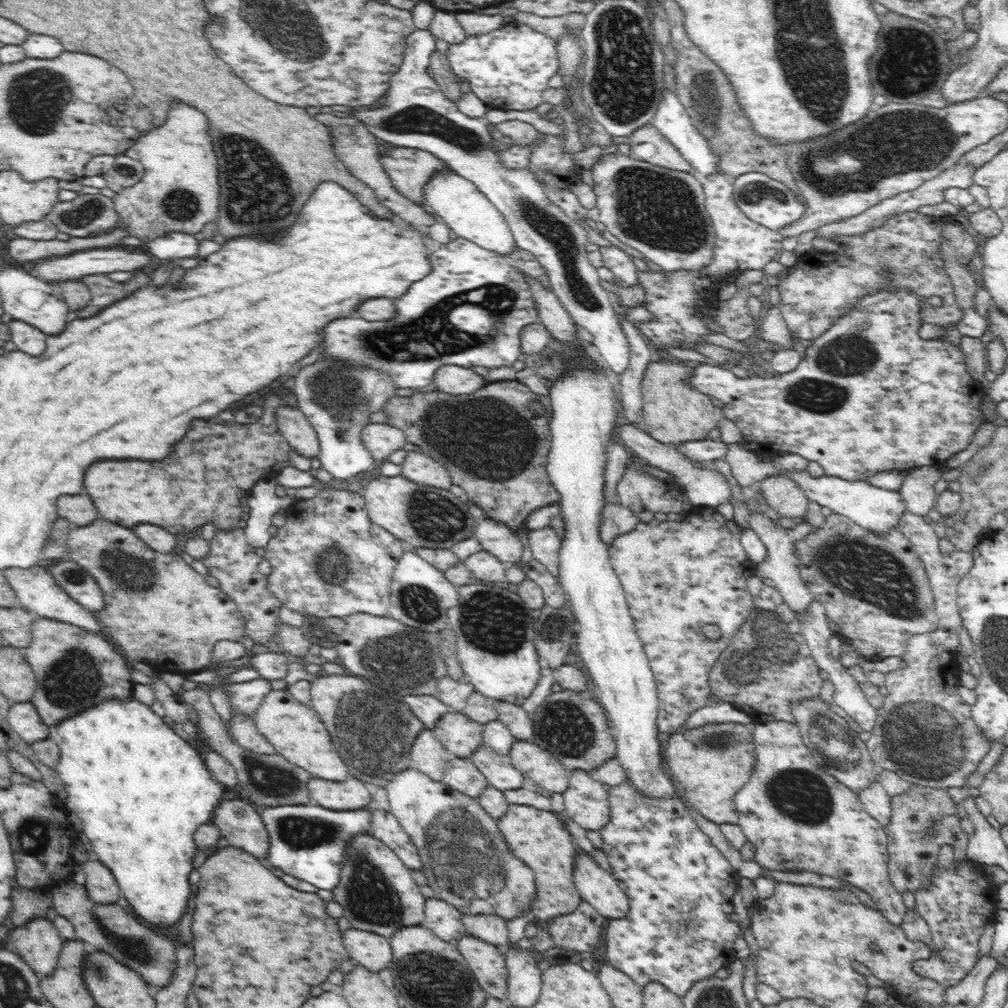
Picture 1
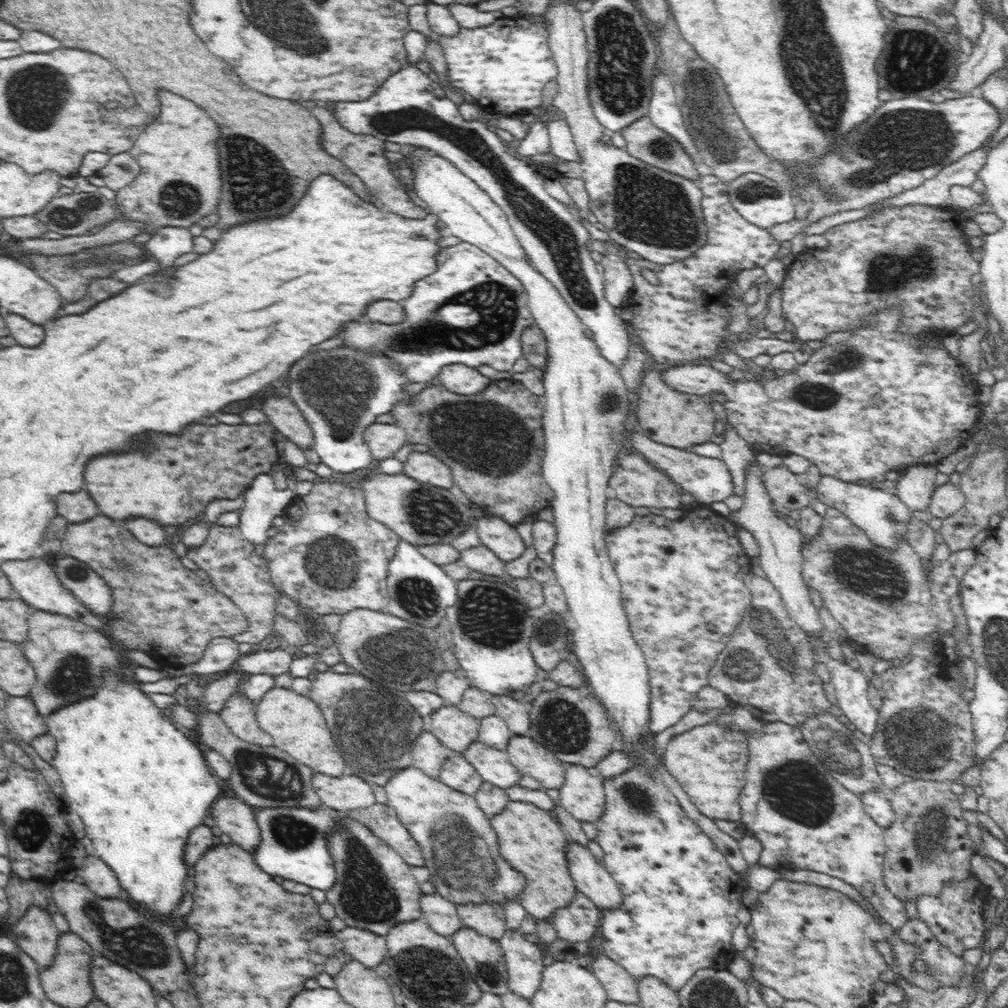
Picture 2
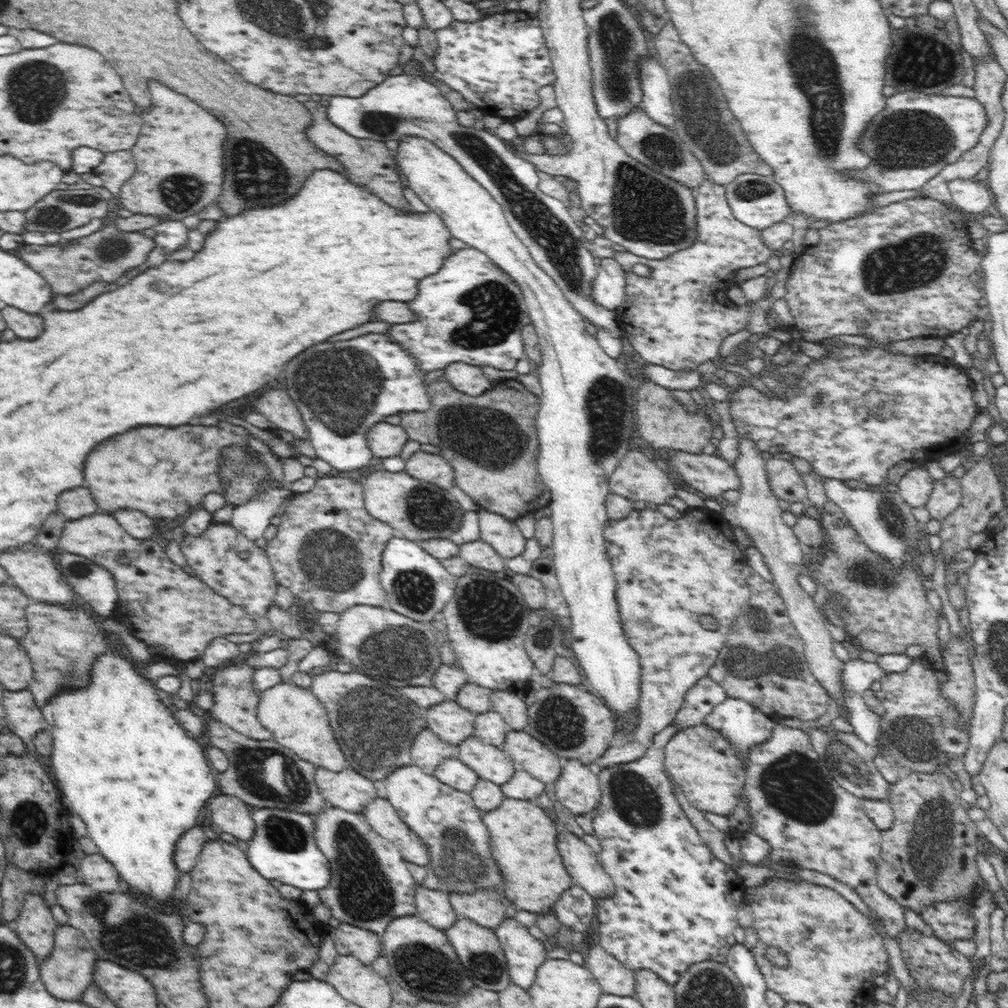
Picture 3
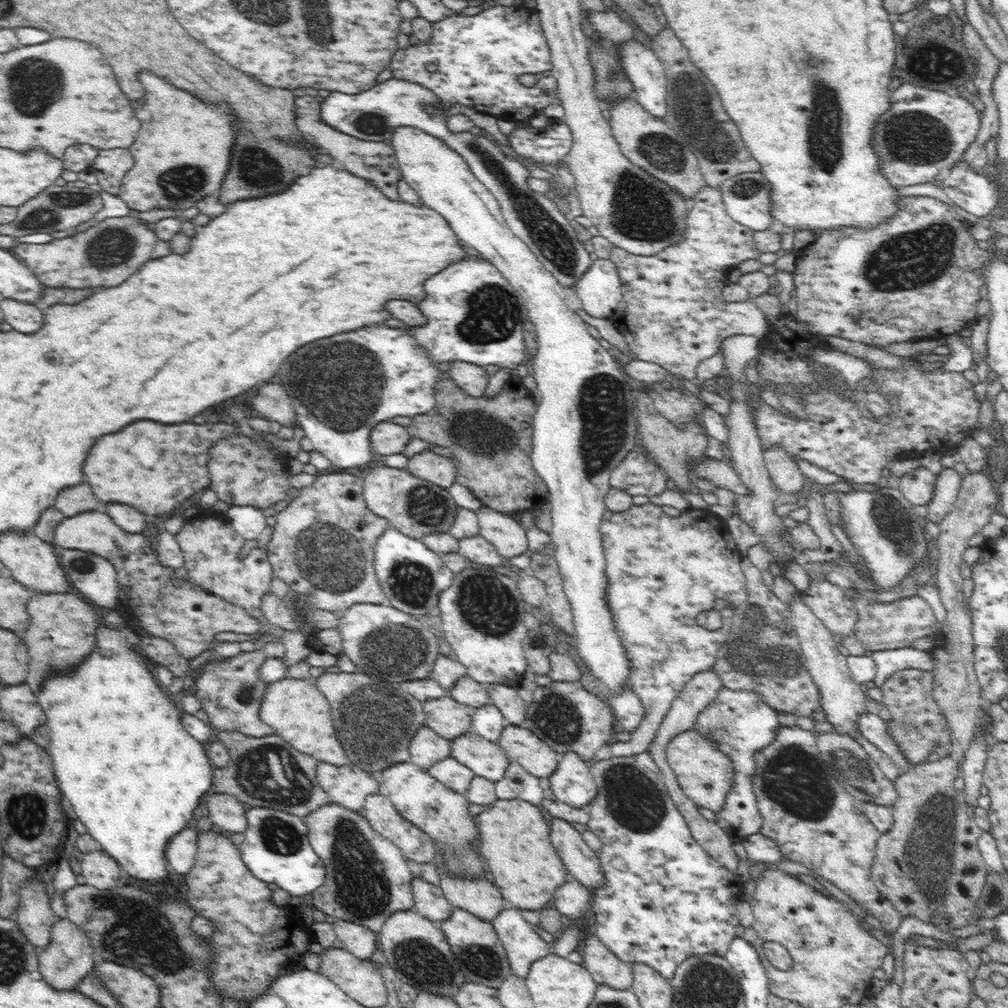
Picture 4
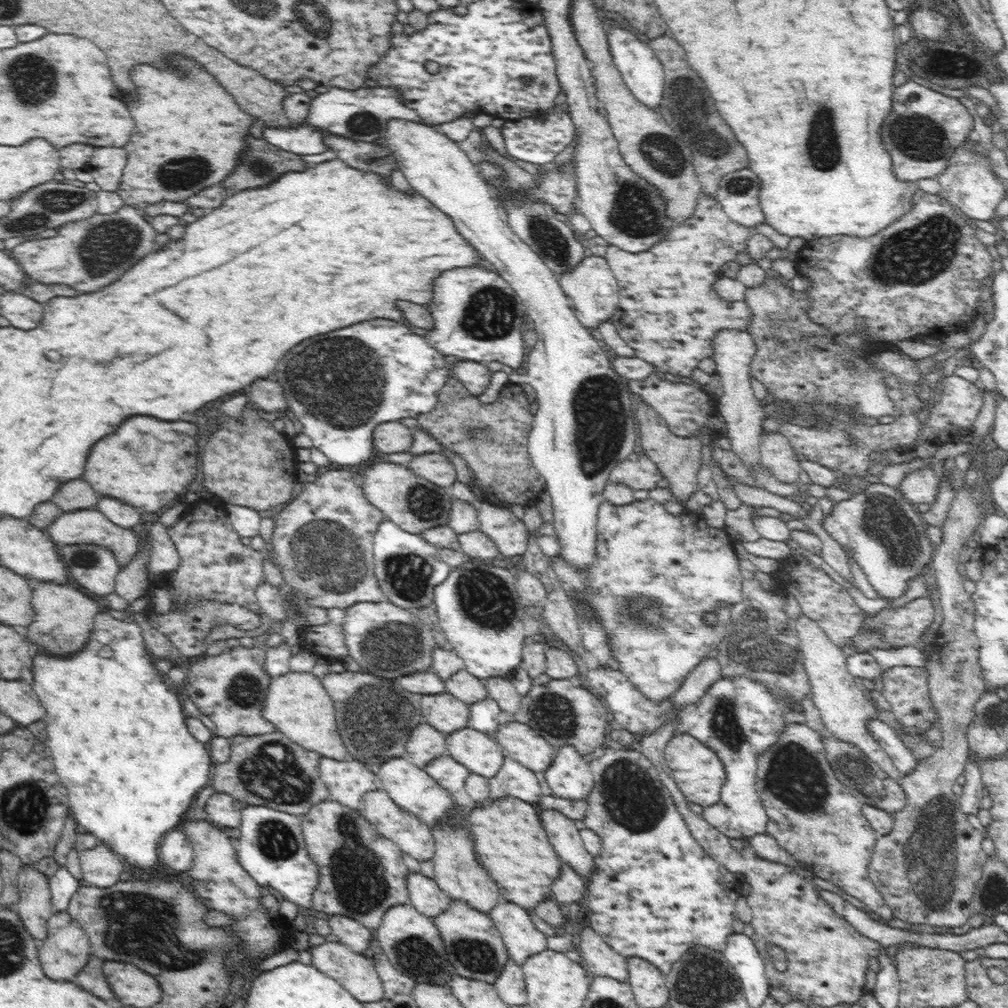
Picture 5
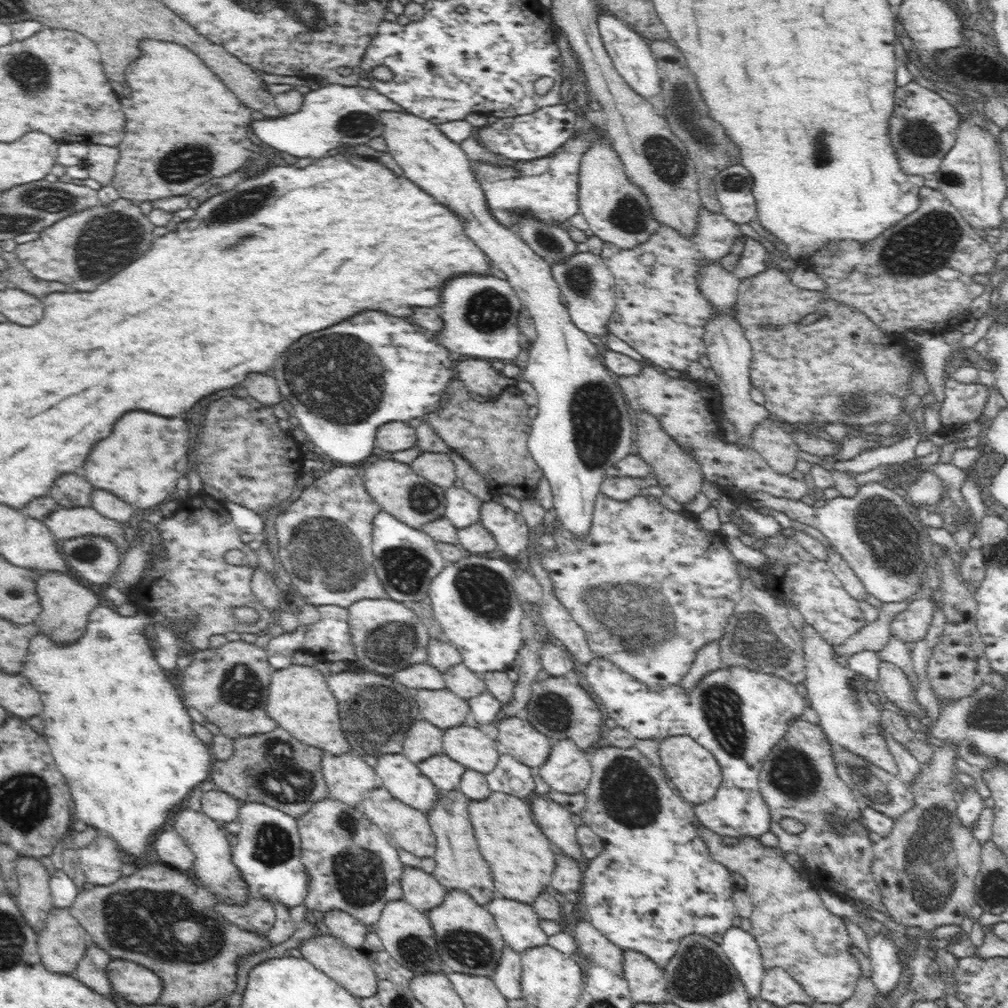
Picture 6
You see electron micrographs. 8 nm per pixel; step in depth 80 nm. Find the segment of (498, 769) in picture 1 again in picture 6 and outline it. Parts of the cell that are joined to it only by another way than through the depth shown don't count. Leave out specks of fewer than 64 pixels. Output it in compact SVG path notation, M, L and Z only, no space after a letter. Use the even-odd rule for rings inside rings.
M467 725L447 728L443 734L443 752L466 769L487 775L498 762L498 742Z

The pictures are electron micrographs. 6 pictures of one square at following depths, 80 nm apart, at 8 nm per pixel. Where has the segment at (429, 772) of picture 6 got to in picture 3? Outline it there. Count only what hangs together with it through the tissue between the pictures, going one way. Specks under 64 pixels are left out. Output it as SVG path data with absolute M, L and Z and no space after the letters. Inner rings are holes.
M457 757L444 759L434 770L433 775L456 790L469 793L479 776Z

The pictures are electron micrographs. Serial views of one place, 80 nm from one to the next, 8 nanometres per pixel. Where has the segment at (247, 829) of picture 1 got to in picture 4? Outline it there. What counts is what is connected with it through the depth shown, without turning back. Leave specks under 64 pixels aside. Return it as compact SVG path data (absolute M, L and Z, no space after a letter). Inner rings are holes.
M211 793L205 799L208 814L213 828L223 833L246 832L247 818L245 812L248 808L241 800L231 794Z

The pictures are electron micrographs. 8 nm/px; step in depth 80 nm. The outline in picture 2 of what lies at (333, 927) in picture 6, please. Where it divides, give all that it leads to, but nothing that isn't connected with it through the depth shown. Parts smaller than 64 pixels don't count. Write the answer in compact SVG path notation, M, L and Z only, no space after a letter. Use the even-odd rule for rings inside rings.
M346 925L335 935L343 944L344 951L368 969L374 969L387 956L385 936L374 934L361 928Z

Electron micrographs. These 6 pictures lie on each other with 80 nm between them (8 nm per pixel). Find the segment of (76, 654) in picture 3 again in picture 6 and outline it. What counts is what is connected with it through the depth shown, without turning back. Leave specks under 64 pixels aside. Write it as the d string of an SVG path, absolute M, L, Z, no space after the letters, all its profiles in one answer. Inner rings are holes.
M46 571L40 574L36 581L36 591L40 597L41 612L34 625L38 626L38 633L45 634L54 643L72 642L80 639L86 632L91 612L99 606L100 600L88 586L80 584L67 572Z

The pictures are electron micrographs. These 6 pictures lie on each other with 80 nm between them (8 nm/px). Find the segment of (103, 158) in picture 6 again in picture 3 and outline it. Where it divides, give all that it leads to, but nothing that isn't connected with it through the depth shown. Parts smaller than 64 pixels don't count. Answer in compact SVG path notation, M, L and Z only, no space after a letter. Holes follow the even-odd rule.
M116 151L107 153L102 162L91 170L92 174L102 179L113 197L118 198L121 186L133 175L136 164L131 151Z

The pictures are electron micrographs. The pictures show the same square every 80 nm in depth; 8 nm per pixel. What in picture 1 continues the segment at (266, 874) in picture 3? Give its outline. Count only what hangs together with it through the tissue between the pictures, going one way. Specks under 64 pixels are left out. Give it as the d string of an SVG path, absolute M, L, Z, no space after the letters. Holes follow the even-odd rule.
M316 804L280 805L259 810L268 831L270 850L264 867L280 869L284 874L305 880L323 890L334 890L339 883L346 850L354 836L370 832L370 813L374 804L360 810L330 810Z

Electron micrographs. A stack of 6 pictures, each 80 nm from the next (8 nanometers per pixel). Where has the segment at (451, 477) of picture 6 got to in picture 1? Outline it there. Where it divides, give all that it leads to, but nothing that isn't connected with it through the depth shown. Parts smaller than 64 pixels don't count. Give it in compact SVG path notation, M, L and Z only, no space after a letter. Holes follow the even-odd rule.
M410 451L401 464L401 475L417 486L449 490L453 484L448 469L426 453Z

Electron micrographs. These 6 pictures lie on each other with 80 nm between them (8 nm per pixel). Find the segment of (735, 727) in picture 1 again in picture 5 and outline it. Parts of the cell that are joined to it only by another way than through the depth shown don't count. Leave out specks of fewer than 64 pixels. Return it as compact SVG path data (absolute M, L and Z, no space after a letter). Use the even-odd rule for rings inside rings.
M685 732L674 735L664 749L664 758L672 769L678 788L689 802L710 806L720 800L722 785L725 783L725 768L720 757L697 738Z

